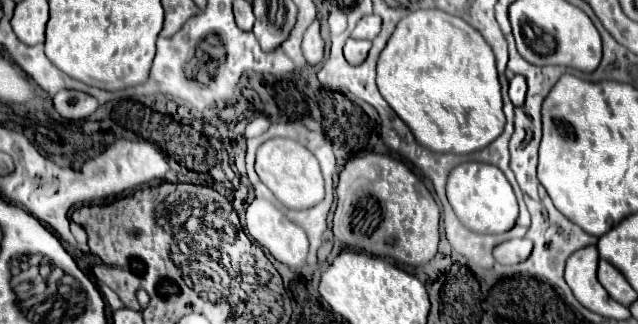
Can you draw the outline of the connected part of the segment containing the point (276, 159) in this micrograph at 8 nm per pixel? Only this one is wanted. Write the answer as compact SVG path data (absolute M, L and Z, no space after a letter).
M288 138L266 140L256 152L256 174L272 190L272 194L290 208L302 210L318 204L324 198L324 178L318 160L300 142Z

